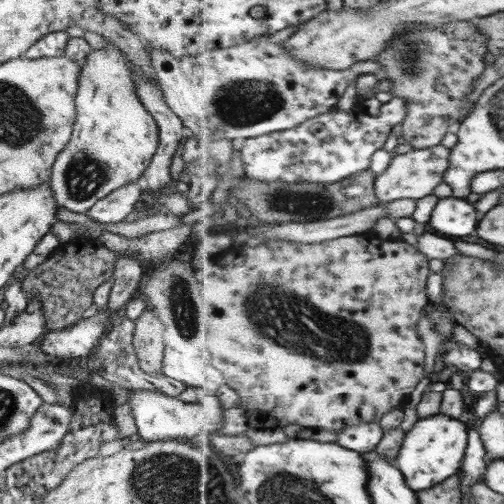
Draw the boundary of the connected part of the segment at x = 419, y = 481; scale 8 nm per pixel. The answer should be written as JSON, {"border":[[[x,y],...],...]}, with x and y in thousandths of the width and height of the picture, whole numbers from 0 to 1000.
{"border":[[[881,823],[847,827],[823,841],[823,849],[808,861],[800,875],[800,889],[792,897],[792,929],[808,944],[808,960],[823,974],[859,970],[865,962],[879,958],[893,944],[907,942],[919,929],[925,905],[925,889],[933,881],[933,855],[927,841],[903,827]]]}

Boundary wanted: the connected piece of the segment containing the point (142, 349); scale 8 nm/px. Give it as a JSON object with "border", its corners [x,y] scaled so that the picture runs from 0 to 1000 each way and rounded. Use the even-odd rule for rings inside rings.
{"border":[[[292,609],[266,635],[262,685],[272,726],[290,740],[319,740],[325,679],[325,643],[306,615]]]}

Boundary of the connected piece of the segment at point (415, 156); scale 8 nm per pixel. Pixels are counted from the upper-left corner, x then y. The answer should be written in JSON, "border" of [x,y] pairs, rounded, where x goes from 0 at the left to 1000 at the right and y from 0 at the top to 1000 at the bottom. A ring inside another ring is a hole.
{"border":[[[879,288],[855,294],[817,294],[806,306],[792,306],[776,319],[774,331],[742,359],[748,389],[756,405],[796,397],[796,393],[819,393],[819,397],[857,397],[861,377],[885,353],[885,341],[895,329],[895,296]]]}

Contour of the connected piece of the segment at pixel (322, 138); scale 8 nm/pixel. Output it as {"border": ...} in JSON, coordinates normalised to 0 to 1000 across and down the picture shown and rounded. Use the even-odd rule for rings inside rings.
{"border":[[[794,190],[758,208],[754,228],[734,224],[706,226],[698,220],[657,218],[651,224],[613,236],[591,252],[567,260],[540,262],[506,274],[492,274],[472,282],[478,317],[486,325],[486,345],[512,359],[550,361],[639,361],[657,363],[692,359],[692,353],[710,347],[734,333],[744,304],[760,296],[760,286],[776,270],[776,248],[798,246],[806,236],[813,214],[808,214],[806,198]]]}

